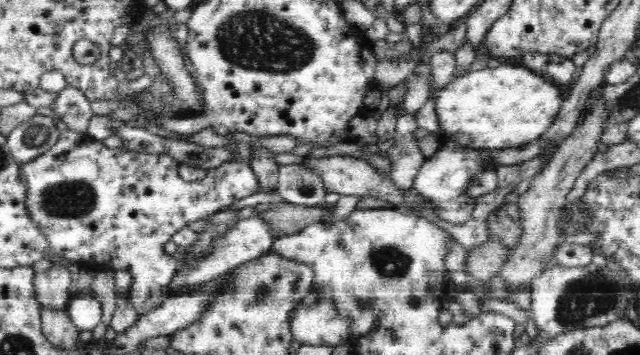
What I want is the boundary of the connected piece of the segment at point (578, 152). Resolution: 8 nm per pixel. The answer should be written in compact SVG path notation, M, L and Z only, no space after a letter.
M598 98L587 112L582 124L577 124L572 134L560 144L557 152L548 160L538 175L531 179L529 189L516 198L522 223L522 238L510 248L506 264L500 268L498 277L508 281L512 288L529 288L531 278L546 268L552 259L556 246L560 244L561 234L558 225L558 212L565 206L567 192L572 190L582 169L599 152L600 136L604 132L604 122L608 120L608 107Z

